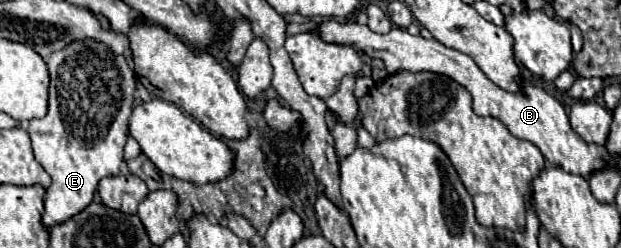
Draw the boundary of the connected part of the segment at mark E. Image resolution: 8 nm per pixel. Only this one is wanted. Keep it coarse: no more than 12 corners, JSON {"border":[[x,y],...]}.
{"border":[[93,40],[49,56],[27,132],[51,230],[119,174],[135,74]]}

